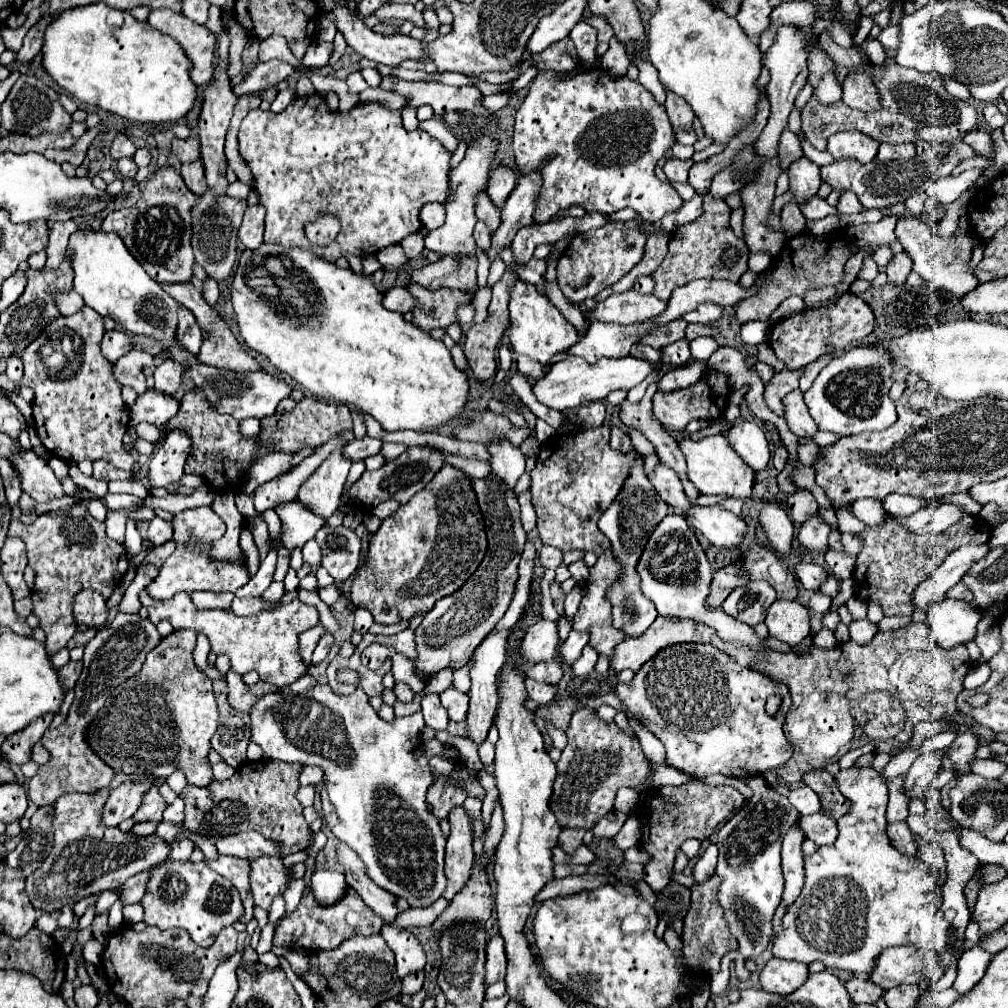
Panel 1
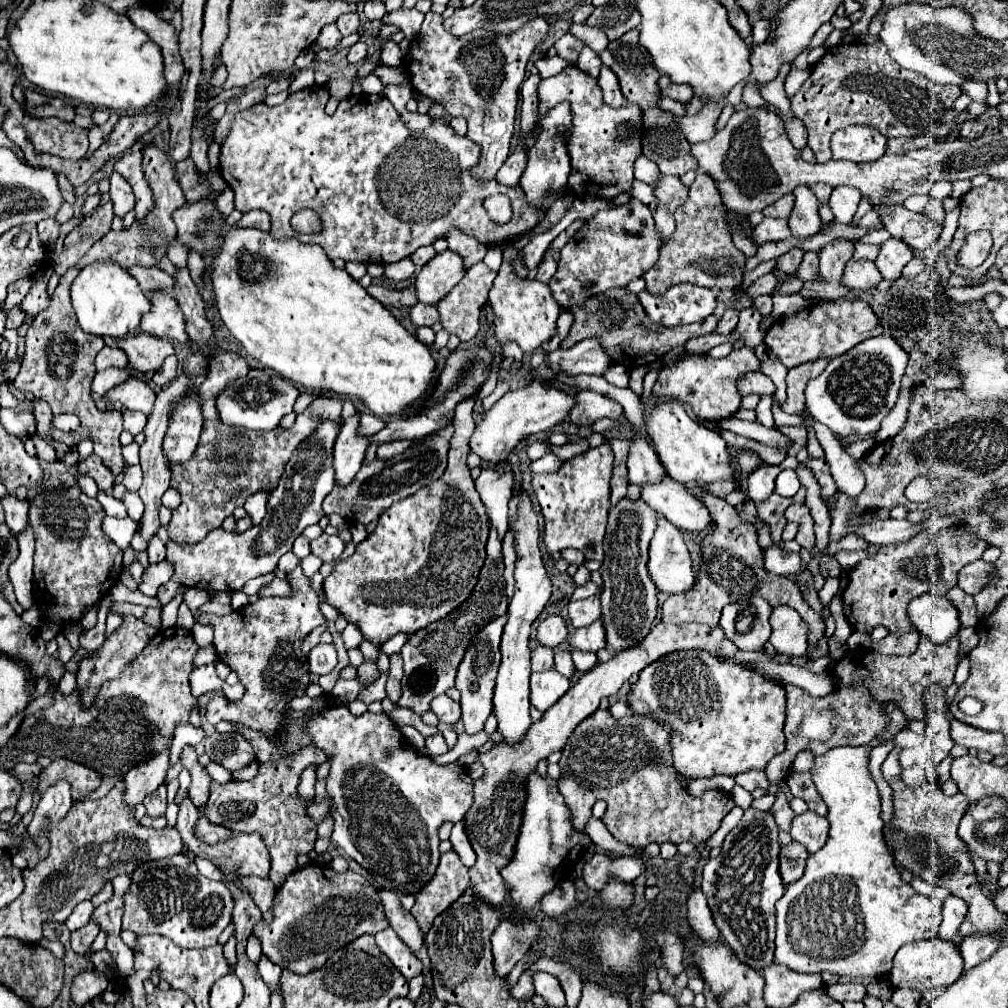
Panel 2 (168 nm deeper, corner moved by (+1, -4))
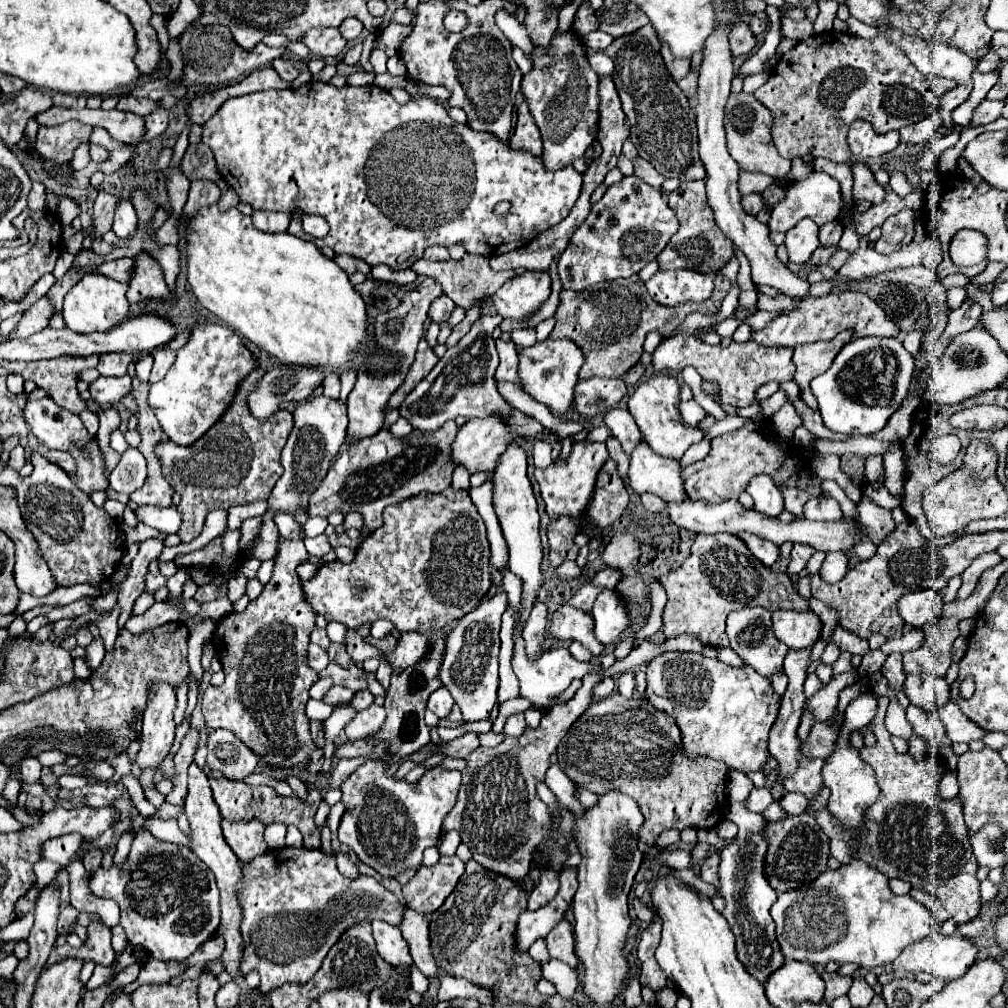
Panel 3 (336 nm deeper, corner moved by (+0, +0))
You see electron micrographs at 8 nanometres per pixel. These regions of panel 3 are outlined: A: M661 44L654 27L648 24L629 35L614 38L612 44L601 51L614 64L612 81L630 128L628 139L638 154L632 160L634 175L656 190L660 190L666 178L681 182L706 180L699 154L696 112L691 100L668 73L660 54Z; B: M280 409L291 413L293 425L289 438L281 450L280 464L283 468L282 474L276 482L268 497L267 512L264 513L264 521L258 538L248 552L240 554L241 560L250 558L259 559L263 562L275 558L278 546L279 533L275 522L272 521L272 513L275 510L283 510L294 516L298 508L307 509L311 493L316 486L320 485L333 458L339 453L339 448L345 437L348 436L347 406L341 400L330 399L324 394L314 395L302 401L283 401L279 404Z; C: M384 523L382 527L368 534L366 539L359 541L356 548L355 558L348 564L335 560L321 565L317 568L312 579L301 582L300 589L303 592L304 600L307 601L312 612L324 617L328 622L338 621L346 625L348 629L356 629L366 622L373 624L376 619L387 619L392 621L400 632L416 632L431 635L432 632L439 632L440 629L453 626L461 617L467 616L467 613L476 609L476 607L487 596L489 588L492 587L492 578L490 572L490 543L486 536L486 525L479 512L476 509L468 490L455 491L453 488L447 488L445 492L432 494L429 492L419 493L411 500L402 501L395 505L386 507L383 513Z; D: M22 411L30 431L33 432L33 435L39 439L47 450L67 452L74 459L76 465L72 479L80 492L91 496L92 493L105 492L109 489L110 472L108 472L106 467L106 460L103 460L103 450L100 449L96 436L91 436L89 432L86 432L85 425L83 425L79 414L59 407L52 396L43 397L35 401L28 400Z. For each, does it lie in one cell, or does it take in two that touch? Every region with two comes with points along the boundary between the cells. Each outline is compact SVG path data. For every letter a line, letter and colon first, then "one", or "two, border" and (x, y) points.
A: two, border (638, 156), (644, 158), (665, 178)
B: one
C: one
D: one

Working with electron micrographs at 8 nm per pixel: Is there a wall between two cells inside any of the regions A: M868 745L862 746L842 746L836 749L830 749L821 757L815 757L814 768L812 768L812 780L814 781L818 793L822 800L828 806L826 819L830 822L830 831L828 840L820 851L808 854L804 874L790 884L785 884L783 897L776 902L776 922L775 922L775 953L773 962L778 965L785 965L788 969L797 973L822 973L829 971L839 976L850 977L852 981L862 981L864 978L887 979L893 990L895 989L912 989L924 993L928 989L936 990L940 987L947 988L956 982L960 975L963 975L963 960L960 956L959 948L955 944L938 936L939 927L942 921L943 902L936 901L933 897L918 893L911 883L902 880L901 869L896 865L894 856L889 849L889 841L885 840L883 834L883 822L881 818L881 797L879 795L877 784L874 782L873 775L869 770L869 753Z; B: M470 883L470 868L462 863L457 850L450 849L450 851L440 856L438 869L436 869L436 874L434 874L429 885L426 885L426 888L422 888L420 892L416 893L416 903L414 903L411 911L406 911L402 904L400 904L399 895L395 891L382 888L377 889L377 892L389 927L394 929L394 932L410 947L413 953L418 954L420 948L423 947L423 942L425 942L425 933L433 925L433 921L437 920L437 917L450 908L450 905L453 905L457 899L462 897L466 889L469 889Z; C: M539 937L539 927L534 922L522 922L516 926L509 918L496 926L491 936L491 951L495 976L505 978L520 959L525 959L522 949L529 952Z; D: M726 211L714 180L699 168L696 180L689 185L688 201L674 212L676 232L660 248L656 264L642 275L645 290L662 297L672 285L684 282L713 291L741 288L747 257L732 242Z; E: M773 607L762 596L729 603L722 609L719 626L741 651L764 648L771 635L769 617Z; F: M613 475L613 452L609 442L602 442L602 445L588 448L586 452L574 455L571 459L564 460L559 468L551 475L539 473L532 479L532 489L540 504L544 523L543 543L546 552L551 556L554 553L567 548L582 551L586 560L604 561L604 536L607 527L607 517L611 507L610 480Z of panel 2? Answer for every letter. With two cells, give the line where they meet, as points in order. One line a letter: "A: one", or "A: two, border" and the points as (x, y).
A: two, border (936, 936), (906, 942), (893, 955), (892, 966), (887, 979)
B: two, border (408, 912), (417, 923), (424, 934)
C: one
D: one
E: one
F: one

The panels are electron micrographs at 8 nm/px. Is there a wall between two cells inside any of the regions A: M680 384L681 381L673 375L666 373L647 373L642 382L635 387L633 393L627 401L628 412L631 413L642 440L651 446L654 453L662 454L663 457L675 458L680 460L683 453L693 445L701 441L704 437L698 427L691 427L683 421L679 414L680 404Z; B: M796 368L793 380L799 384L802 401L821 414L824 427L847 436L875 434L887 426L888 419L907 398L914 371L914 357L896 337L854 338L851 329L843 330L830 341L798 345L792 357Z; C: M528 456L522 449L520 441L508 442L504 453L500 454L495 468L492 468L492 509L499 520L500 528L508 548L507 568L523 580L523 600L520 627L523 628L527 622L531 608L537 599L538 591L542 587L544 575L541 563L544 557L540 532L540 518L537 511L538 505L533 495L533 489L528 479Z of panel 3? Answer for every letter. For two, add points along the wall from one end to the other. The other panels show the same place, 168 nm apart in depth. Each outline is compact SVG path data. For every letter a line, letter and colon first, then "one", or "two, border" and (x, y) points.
A: one
B: two, border (854, 338), (840, 349), (830, 366), (809, 384), (817, 401), (818, 412)
C: one

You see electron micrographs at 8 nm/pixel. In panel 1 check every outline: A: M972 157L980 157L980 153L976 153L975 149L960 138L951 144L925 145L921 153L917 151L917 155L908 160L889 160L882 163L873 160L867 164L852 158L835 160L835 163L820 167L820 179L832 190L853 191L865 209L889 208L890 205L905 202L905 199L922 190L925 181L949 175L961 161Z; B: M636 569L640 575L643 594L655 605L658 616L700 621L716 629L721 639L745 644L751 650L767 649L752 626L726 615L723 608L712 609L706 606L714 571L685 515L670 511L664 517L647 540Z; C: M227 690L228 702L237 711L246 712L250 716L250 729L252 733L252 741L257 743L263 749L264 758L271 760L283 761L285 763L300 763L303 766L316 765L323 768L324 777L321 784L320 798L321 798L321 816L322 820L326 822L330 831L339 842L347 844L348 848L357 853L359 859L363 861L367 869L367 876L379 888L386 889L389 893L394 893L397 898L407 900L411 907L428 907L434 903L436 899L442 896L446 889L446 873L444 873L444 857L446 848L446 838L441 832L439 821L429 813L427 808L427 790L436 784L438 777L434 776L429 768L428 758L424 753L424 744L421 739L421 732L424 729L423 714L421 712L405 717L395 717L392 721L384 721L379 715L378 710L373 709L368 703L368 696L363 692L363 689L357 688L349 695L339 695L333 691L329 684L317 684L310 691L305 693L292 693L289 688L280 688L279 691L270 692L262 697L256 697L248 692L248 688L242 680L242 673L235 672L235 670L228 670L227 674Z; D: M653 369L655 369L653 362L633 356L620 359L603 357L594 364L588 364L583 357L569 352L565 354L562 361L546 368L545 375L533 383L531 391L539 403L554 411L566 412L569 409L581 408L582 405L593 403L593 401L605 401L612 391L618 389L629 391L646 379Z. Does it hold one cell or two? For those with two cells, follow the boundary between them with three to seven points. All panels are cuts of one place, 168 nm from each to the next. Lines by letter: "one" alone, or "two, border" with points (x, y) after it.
A: one
B: one
C: one
D: one

